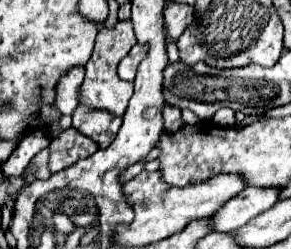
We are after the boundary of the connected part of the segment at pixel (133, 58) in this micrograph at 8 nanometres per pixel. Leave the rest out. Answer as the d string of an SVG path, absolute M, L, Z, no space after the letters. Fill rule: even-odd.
M137 43L137 45L129 51L129 55L119 63L117 75L119 75L123 81L133 81L133 79L135 79L135 71L137 71L137 67L139 67L143 55L147 55L147 47L143 47L143 45Z

